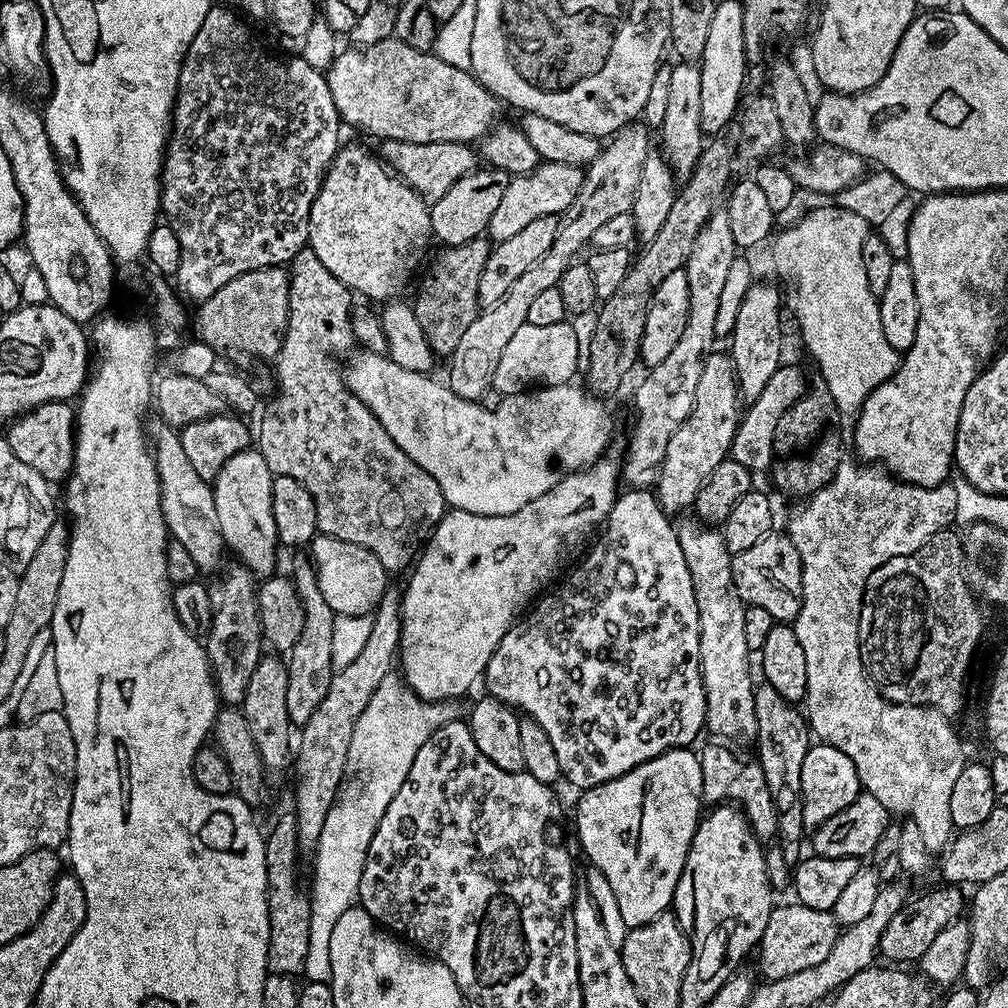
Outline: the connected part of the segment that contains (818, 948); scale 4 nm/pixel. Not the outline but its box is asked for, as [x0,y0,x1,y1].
[758,902,841,981]

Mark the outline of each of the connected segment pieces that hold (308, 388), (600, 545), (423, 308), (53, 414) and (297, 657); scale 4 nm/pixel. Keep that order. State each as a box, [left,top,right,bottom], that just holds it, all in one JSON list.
[[254,246,446,574],[482,491,706,790],[414,238,490,357],[6,400,76,482],[286,558,337,726]]

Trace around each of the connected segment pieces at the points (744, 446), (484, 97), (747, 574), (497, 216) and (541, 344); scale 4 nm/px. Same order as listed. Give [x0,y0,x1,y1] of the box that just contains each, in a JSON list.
[[731,362,806,474],[326,40,501,144],[732,531,802,621],[487,162,585,242],[492,322,581,396]]

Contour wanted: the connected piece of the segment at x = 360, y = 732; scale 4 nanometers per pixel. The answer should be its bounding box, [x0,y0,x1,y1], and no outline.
[303,674,461,983]

